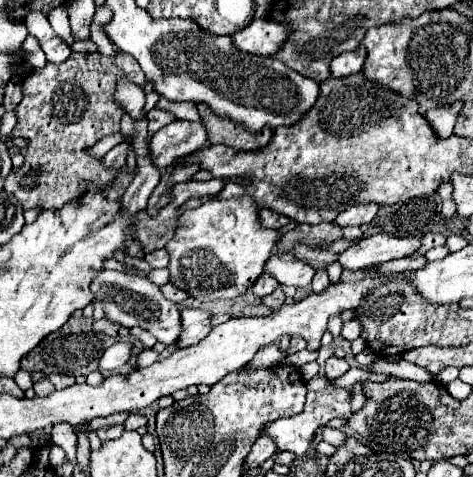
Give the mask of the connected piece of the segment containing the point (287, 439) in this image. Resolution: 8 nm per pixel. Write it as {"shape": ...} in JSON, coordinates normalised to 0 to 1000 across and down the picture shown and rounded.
{"shape":[[[753,801],[748,809],[740,813],[685,813],[685,818],[672,818],[672,822],[651,822],[651,839],[647,839],[647,851],[643,851],[643,864],[617,872],[617,876],[592,876],[575,889],[567,889],[567,897],[558,901],[571,918],[579,918],[579,927],[588,931],[588,943],[609,943],[617,952],[626,952],[630,960],[647,960],[651,948],[655,948],[655,931],[668,914],[668,901],[685,889],[693,889],[693,881],[702,876],[727,876],[736,881],[744,868],[753,868],[770,843],[778,839],[778,830],[770,826],[765,818],[765,805]]]}

